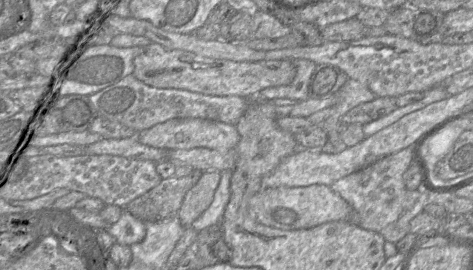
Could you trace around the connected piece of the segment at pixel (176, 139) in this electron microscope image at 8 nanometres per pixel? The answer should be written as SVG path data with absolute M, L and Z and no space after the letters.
M176 118L138 132L137 140L144 145L166 150L208 148L220 153L232 153L239 142L239 134L235 125L202 118Z

